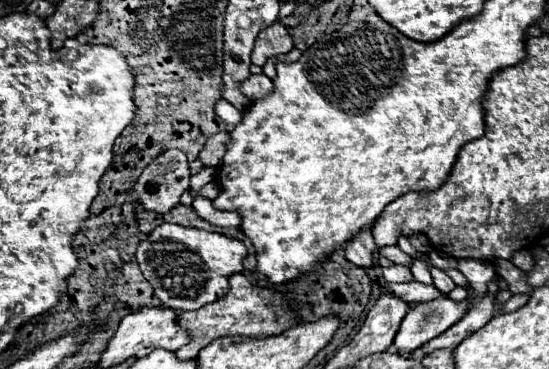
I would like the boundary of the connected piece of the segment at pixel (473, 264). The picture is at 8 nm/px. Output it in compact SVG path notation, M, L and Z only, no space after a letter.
M460 259L458 269L468 279L473 293L481 295L487 291L487 284L495 277L496 272L491 262L476 259Z

